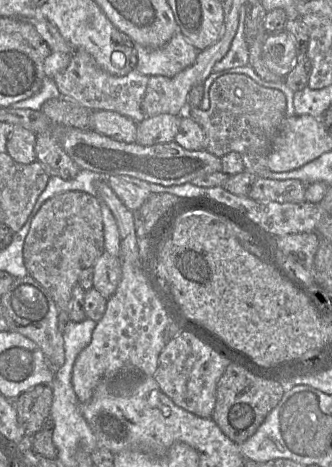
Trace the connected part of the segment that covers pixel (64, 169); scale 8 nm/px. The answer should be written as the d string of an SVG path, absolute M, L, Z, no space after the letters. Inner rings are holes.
M50 132L36 134L35 154L36 159L43 165L49 176L71 180L80 171L80 167L63 150Z

